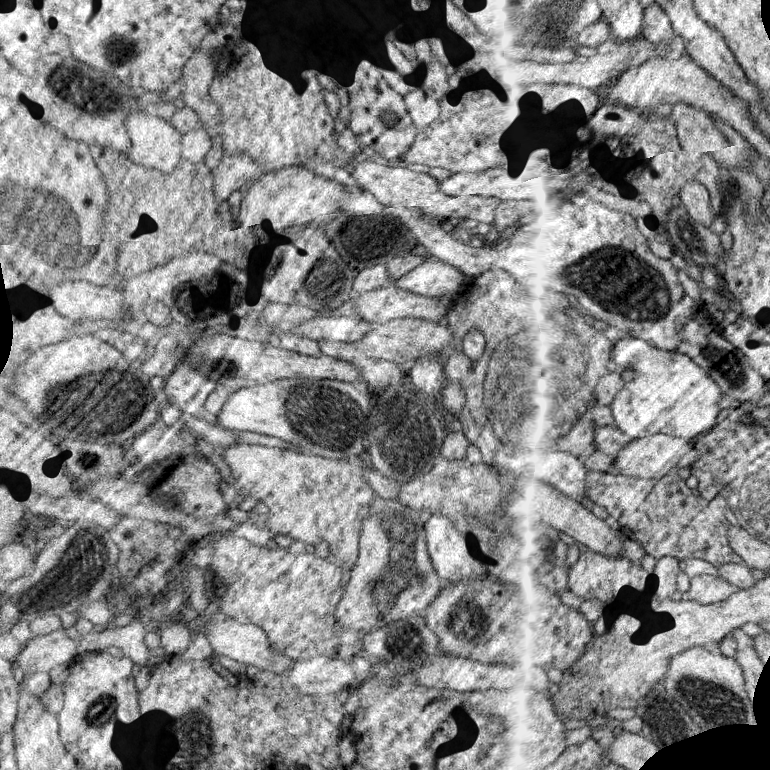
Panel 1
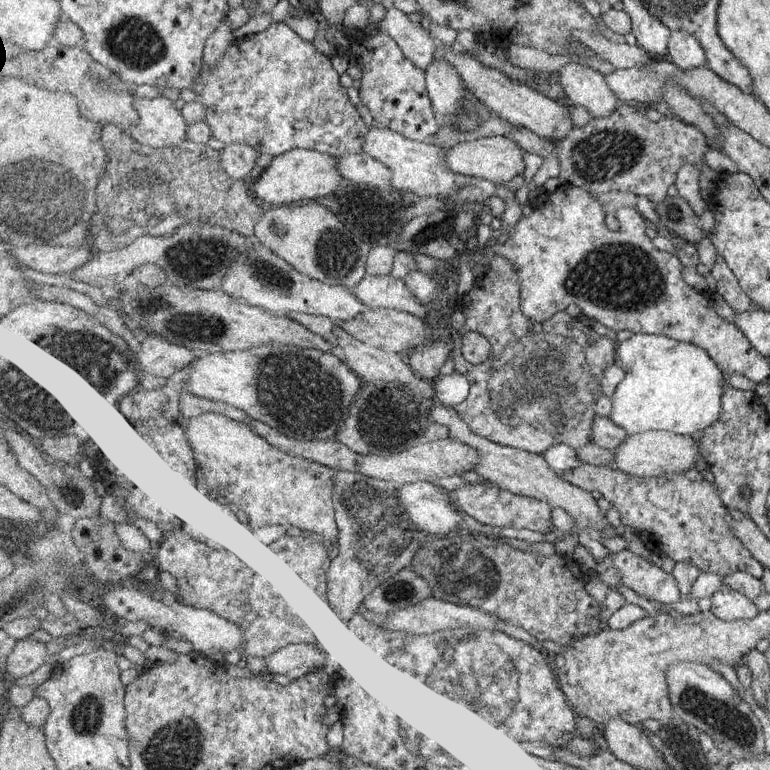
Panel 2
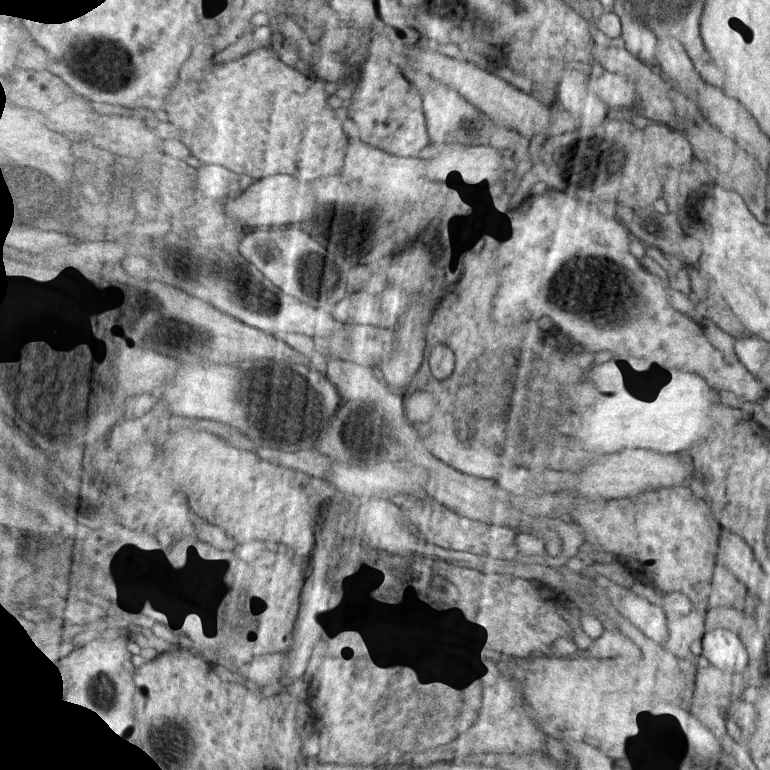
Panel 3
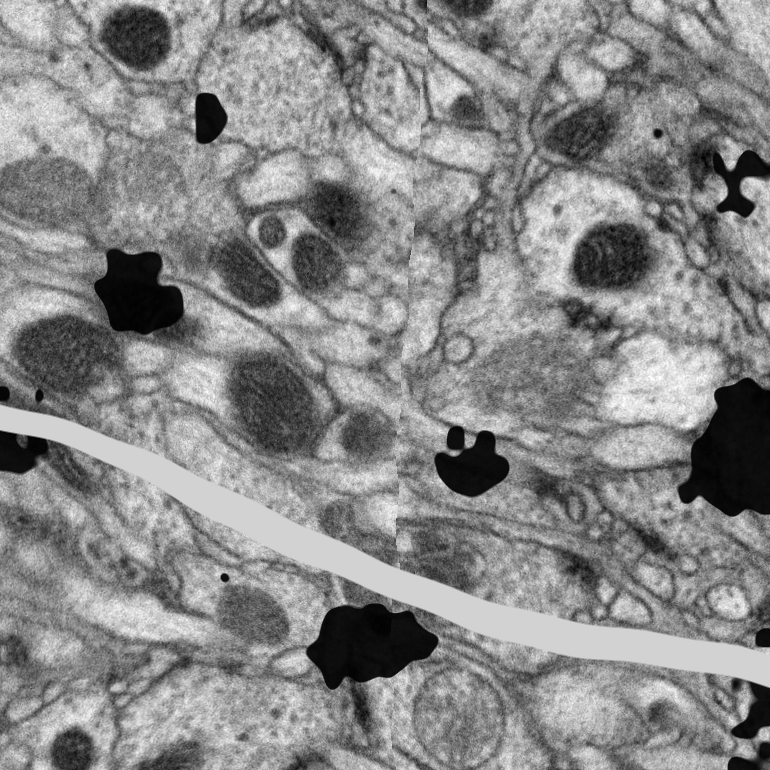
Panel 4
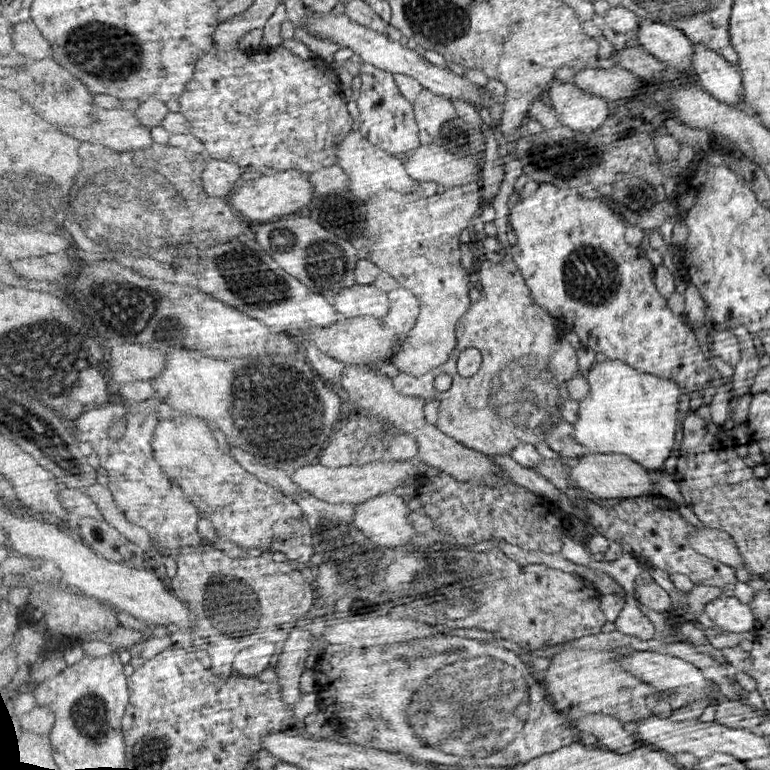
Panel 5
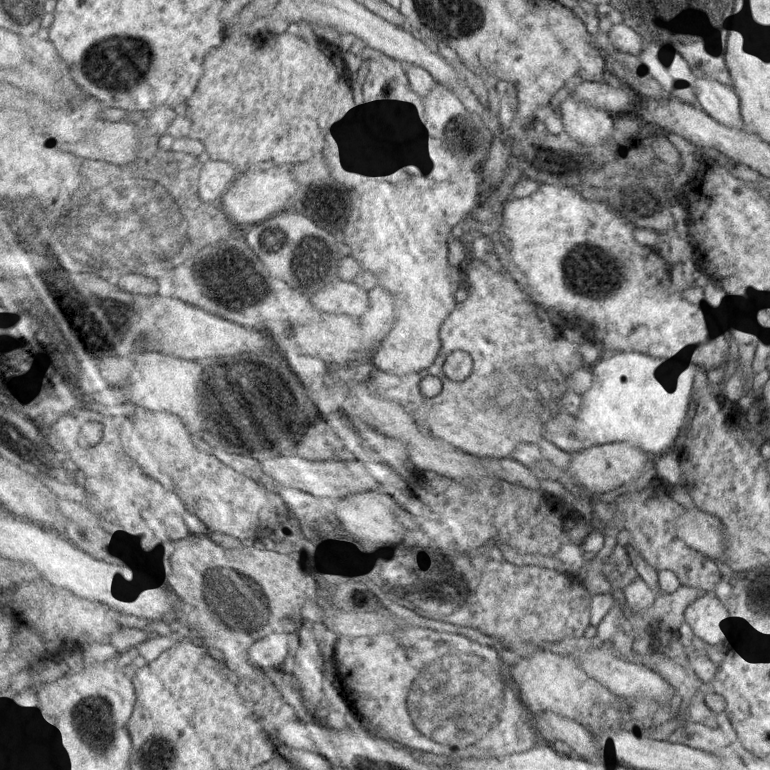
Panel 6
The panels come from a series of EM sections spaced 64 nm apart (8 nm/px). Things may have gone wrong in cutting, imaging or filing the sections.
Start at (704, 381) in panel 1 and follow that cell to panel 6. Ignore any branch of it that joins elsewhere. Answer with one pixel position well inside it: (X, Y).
(635, 399)

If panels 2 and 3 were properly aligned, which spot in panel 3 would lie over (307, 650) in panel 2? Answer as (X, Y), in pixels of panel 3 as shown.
(290, 659)

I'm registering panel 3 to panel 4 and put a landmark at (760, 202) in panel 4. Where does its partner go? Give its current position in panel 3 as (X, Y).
(745, 253)

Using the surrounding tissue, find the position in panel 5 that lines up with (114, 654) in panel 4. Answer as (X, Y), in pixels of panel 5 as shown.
(124, 625)

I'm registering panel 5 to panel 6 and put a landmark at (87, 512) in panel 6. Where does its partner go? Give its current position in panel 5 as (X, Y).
(103, 511)

